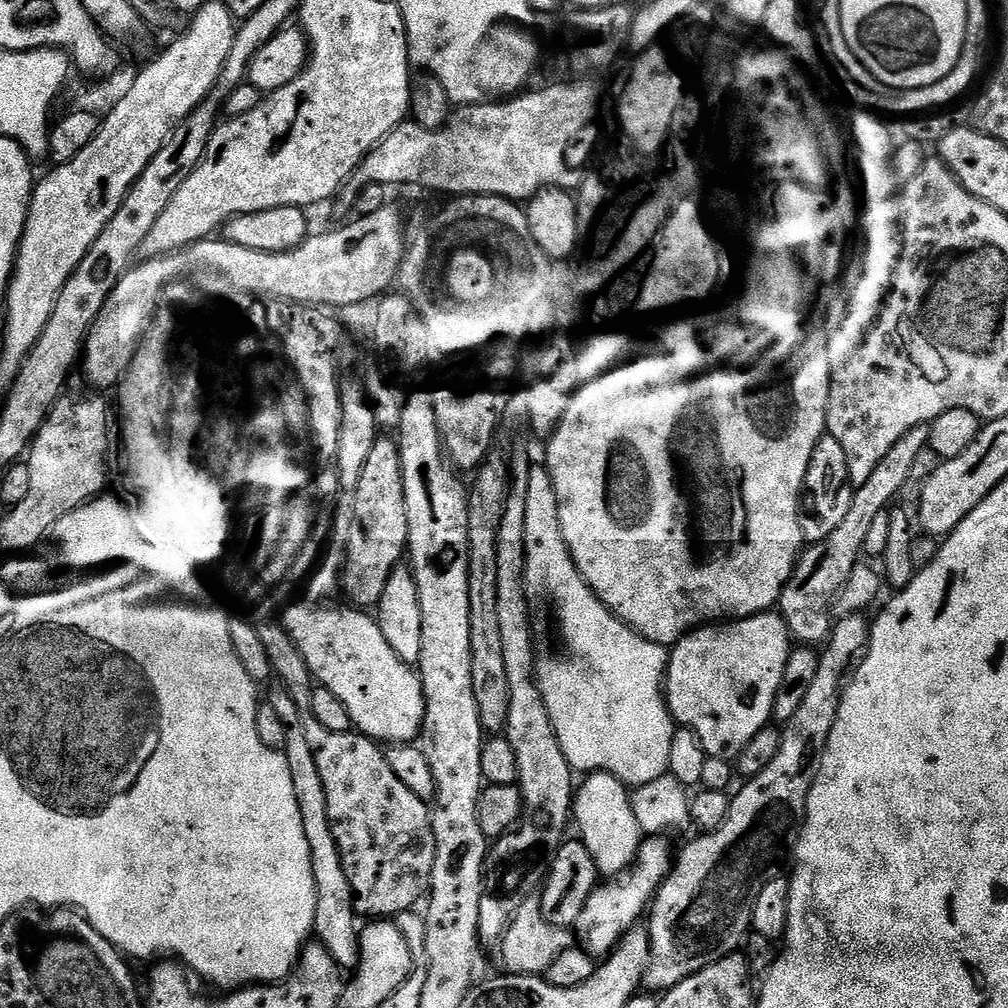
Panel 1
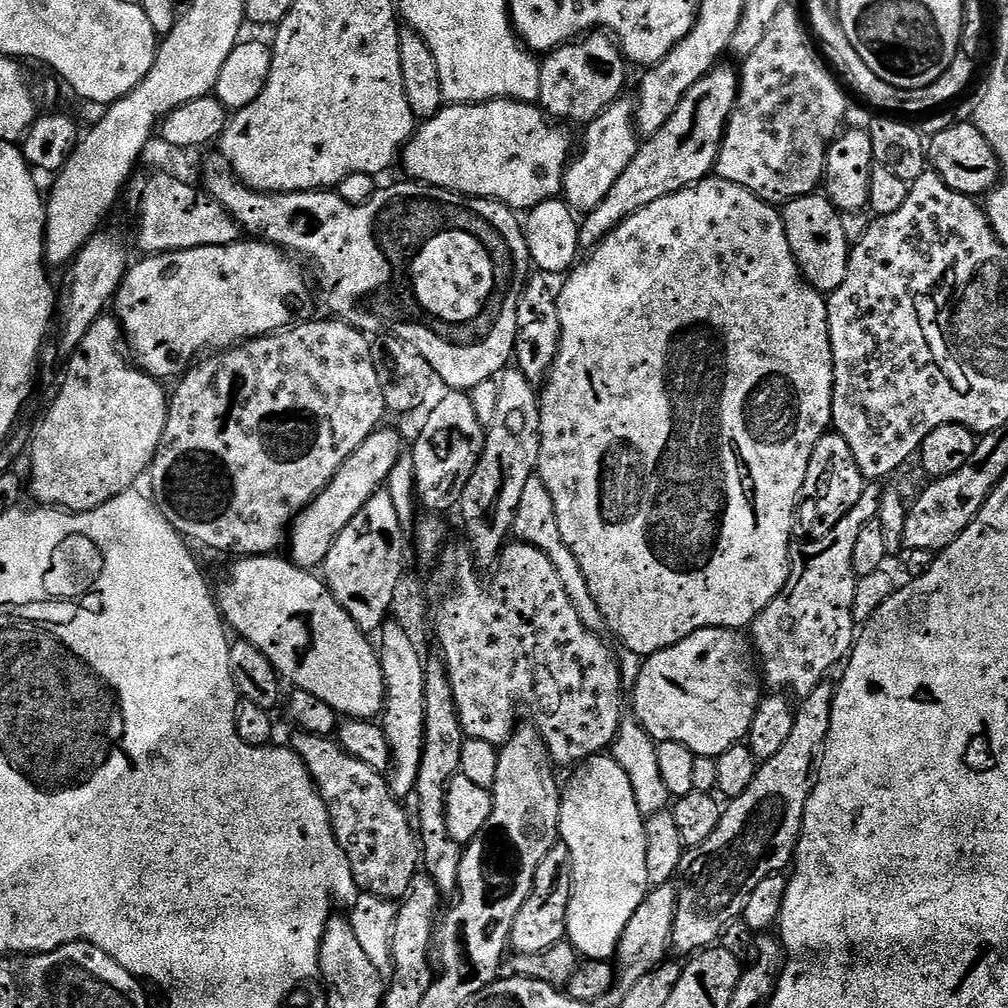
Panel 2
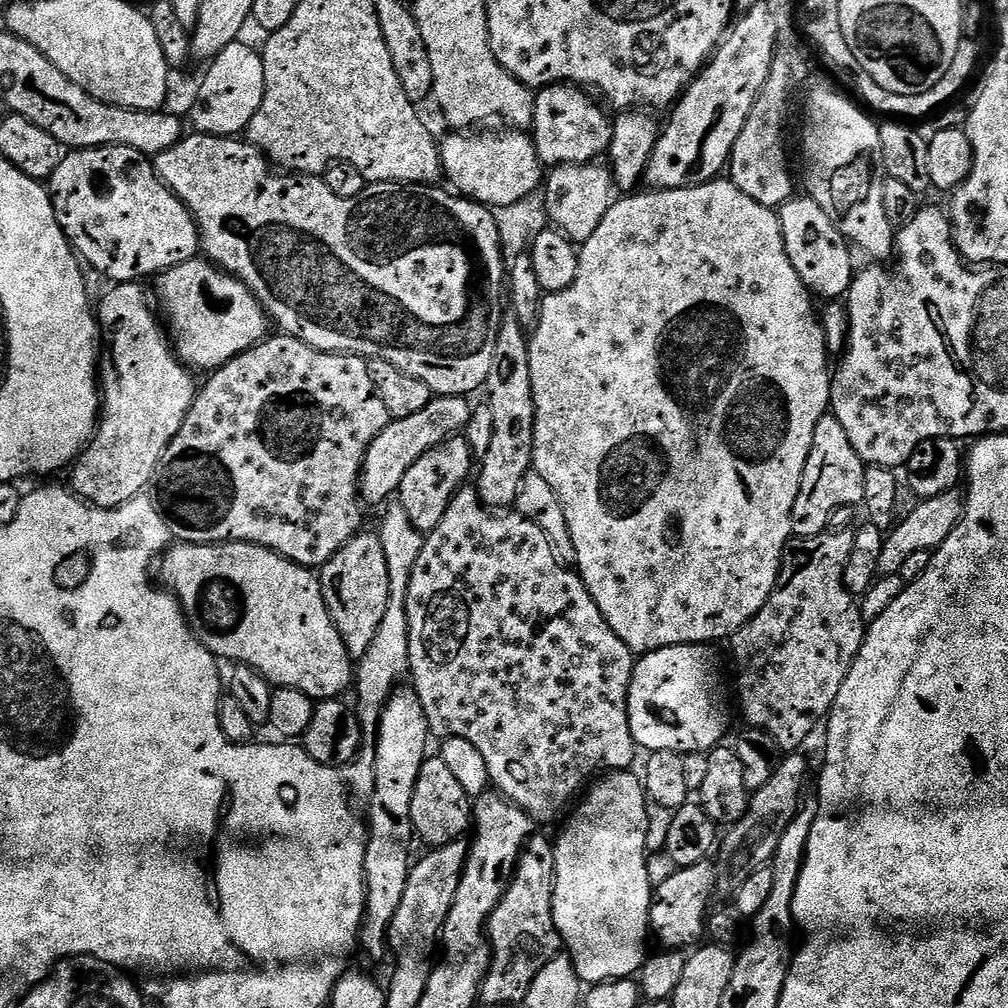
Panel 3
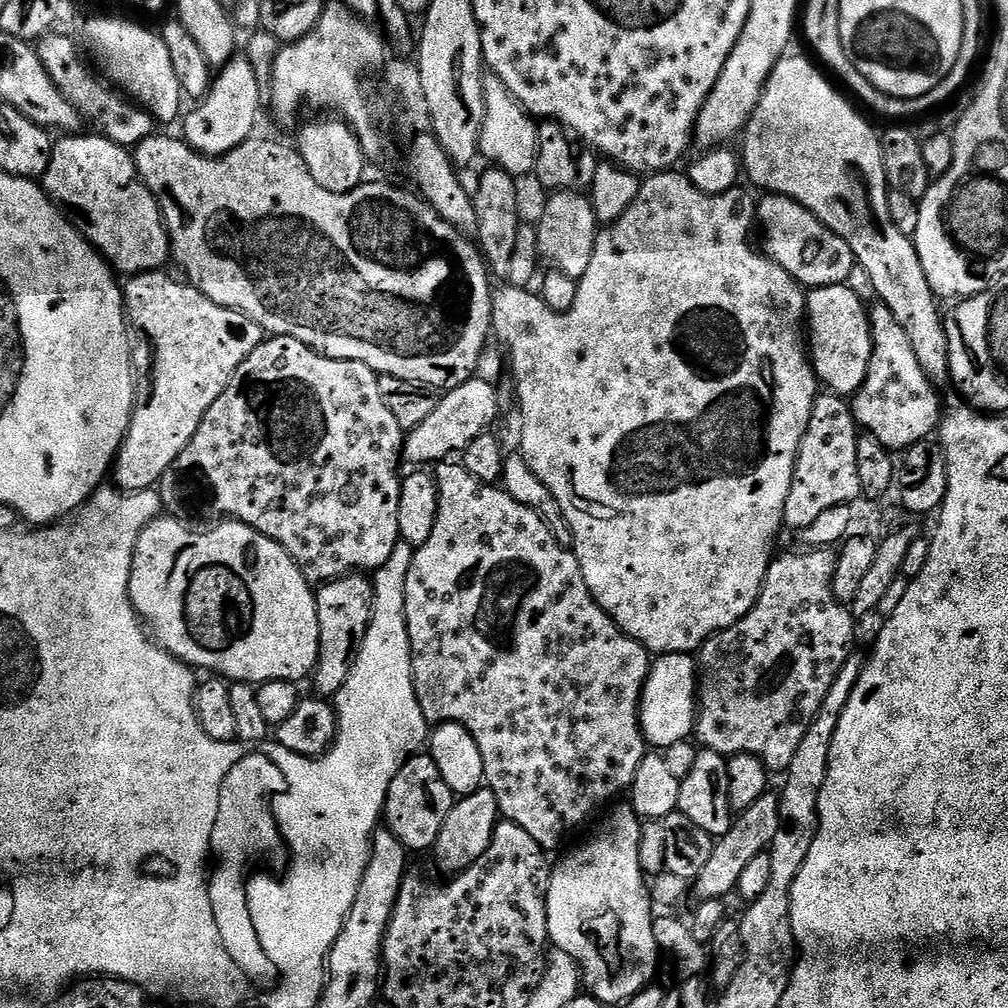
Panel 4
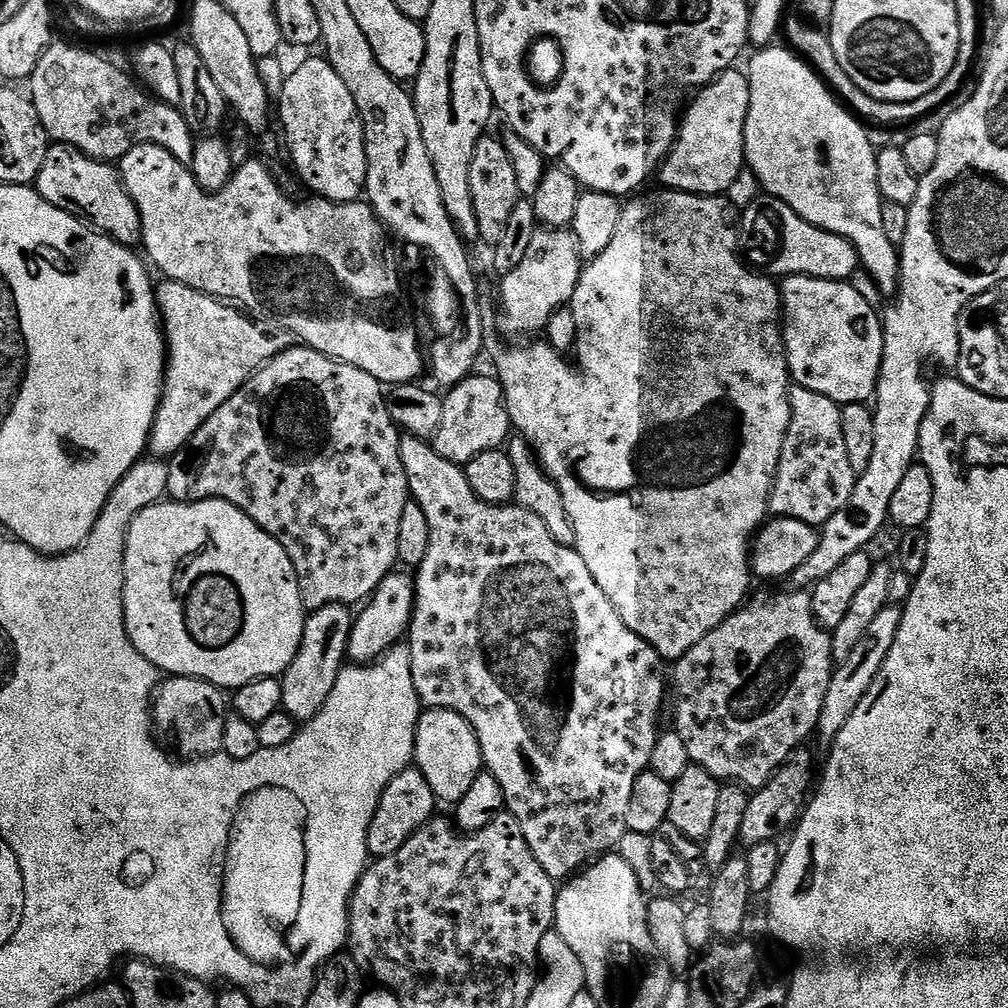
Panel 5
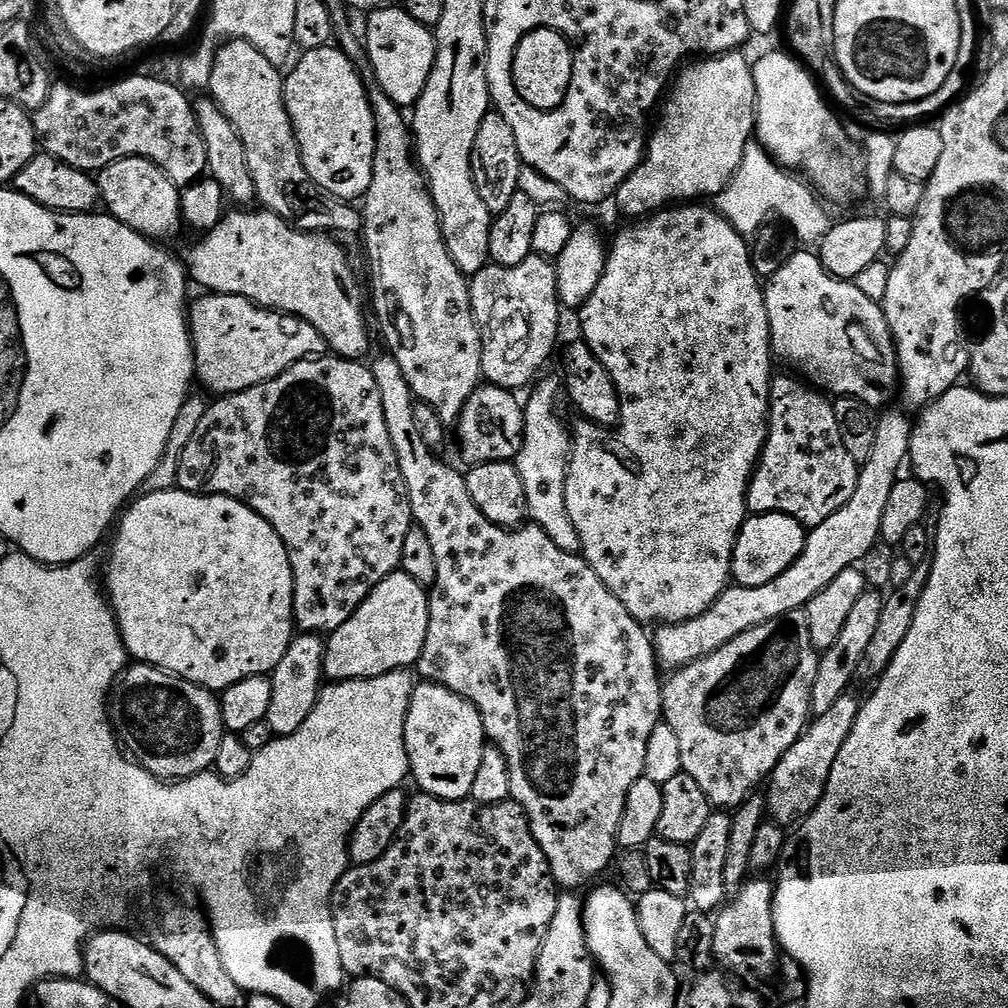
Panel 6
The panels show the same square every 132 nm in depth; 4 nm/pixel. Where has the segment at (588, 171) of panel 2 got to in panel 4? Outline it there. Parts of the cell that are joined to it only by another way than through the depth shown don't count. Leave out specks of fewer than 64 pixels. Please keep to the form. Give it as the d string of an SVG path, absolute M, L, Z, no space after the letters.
M552 192L548 198L546 212L536 228L540 255L548 260L553 269L565 272L574 281L586 274L592 261L598 235L598 221L592 201L580 192Z

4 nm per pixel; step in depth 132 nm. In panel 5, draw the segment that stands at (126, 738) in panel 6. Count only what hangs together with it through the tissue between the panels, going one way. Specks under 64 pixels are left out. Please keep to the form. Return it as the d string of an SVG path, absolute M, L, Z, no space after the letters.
M173 676L165 681L157 687L150 709L155 731L172 732L181 757L217 755L222 749L222 734L226 734L226 722L230 715L230 704L225 693L197 676Z

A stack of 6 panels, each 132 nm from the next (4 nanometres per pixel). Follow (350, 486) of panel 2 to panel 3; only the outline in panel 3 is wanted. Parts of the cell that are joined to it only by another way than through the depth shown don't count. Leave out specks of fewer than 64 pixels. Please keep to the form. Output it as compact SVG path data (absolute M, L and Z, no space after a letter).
M436 396L418 414L410 418L392 420L370 446L364 459L364 470L360 474L360 494L365 505L391 501L400 491L406 470L422 458L434 446L438 446L449 436L463 433L464 427L473 423L472 408L463 396Z

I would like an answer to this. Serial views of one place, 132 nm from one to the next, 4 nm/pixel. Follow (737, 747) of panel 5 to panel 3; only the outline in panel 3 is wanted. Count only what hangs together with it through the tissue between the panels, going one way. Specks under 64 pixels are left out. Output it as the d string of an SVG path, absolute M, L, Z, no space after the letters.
M829 530L817 536L793 539L782 557L780 577L776 579L776 588L770 594L766 606L762 606L762 610L758 610L758 614L754 614L754 618L750 618L730 637L732 656L736 659L737 666L740 667L740 677L736 680L736 688L740 691L740 708L744 711L745 718L748 719L747 723L753 728L769 732L776 740L777 749L788 754L803 749L800 747L807 742L808 735L819 724L821 727L822 721L832 710L833 702L838 698L838 690L842 690L842 682L846 682L848 672L856 663L856 655L864 647L866 621L861 616L859 607L854 603L854 597L849 594L844 585L844 571L846 570L846 562L850 562L850 550L854 550L854 531L852 530Z

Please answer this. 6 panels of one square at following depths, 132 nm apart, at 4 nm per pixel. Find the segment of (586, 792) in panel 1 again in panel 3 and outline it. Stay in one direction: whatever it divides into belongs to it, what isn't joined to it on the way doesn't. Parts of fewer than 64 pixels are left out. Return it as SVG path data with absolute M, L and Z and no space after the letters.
M621 770L601 775L587 789L588 797L575 805L576 813L569 818L568 825L560 832L560 837L555 837L554 840L554 922L560 932L561 941L578 965L581 981L588 986L607 980L635 977L650 955L650 949L647 948L648 940L650 941L648 915L652 909L654 891L648 873L650 801L644 791L641 777L637 773L635 776L634 773L632 770Z

